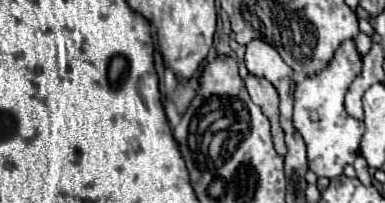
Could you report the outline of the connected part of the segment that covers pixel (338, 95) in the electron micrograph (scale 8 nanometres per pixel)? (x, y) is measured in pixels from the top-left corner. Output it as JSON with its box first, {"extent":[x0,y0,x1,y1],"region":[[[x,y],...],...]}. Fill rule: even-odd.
{"extent":[294,41,364,177],"region":[[[344,41],[340,49],[334,53],[334,59],[330,65],[314,75],[306,77],[296,85],[294,91],[294,127],[298,133],[304,137],[306,149],[308,149],[308,167],[318,175],[318,177],[338,177],[346,165],[354,163],[358,149],[360,149],[360,139],[364,135],[364,123],[350,117],[344,109],[344,97],[348,87],[352,85],[352,79],[362,69],[362,59],[356,51],[354,41]],[[310,111],[316,111],[320,115],[318,123],[310,121]]]}

